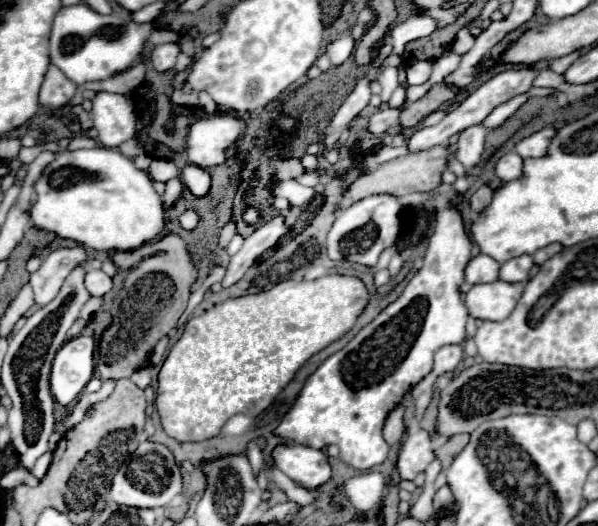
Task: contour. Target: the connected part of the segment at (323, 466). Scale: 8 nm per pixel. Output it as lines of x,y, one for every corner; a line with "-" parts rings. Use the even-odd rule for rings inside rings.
277,446
273,450
273,460
279,470
283,470
293,482
317,490
331,478
331,466
321,450
307,446

